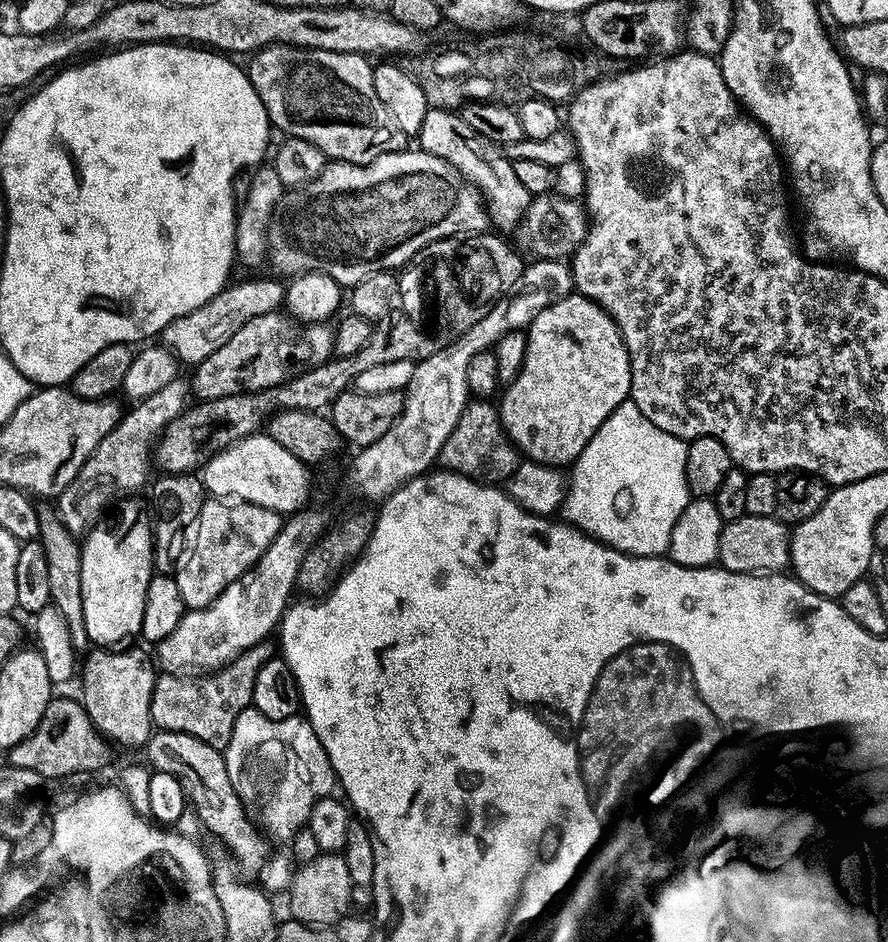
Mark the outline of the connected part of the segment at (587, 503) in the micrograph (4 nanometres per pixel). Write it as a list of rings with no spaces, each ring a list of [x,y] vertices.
[[[621,406],[594,430],[582,455],[576,485],[570,488],[571,515],[622,548],[663,553],[690,499],[684,444],[658,434],[634,410]]]

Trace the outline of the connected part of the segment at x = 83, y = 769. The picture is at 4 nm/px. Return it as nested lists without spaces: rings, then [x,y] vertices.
[[[58,696],[46,709],[40,726],[18,747],[11,749],[8,756],[14,767],[55,782],[69,774],[88,776],[104,769],[110,762],[110,749],[111,745],[91,722],[83,703]]]

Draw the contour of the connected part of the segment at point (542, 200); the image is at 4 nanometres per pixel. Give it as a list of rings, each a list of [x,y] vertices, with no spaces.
[[[559,192],[534,194],[515,226],[499,231],[499,247],[506,249],[525,265],[541,264],[547,260],[571,260],[586,242],[592,226],[592,214],[584,196],[573,198]]]

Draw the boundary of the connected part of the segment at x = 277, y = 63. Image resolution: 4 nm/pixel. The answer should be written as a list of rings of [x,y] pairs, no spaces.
[[[257,42],[247,49],[248,68],[246,79],[255,96],[260,97],[268,110],[268,118],[273,129],[285,137],[285,141],[301,140],[310,146],[318,146],[322,154],[326,154],[329,162],[369,164],[380,155],[397,151],[401,147],[402,130],[386,114],[386,106],[378,102],[378,94],[374,94],[372,70],[369,61],[358,54],[349,52],[324,52],[321,48],[292,46],[281,58],[276,48],[268,42]]]

